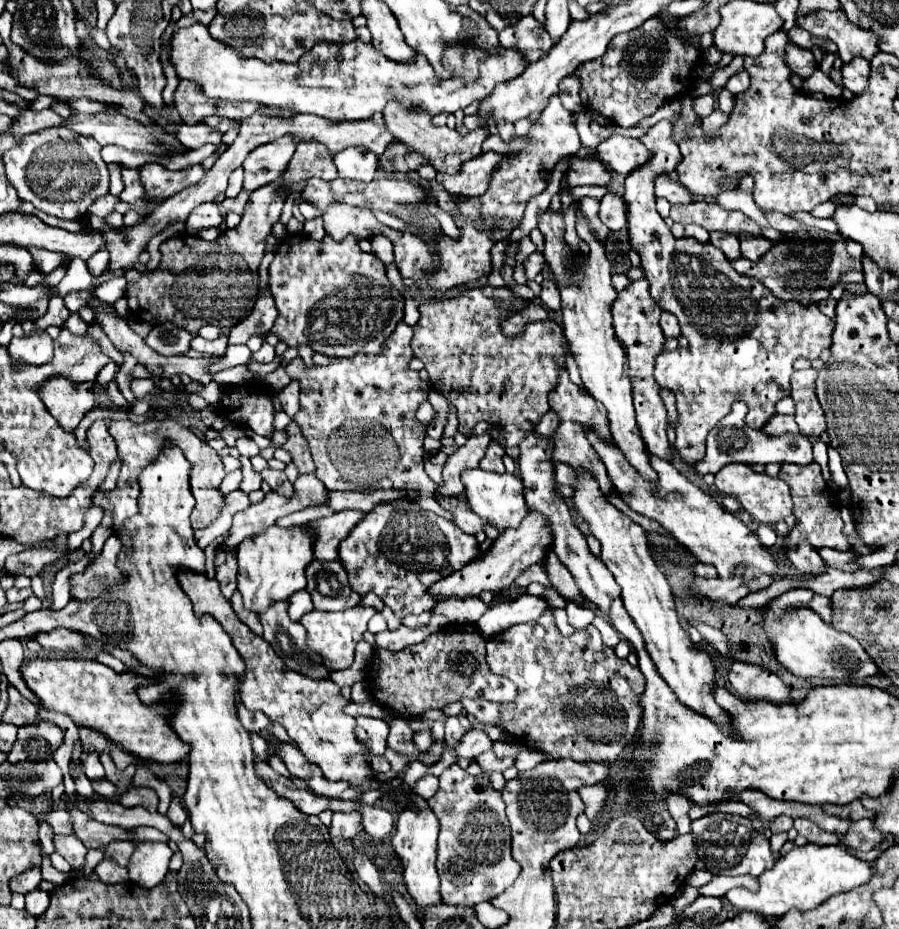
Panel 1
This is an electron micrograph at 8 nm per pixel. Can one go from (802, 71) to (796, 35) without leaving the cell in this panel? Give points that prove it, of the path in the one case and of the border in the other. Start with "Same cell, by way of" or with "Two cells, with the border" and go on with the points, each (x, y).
Two cells, with the border (789, 42), (794, 43), (795, 45), (802, 47), (803, 49), (813, 51), (813, 54), (816, 58), (816, 63), (819, 66)

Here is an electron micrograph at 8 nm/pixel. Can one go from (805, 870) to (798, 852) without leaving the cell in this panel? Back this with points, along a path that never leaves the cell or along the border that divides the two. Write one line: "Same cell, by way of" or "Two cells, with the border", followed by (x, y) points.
Same cell, by way of (803, 861)

